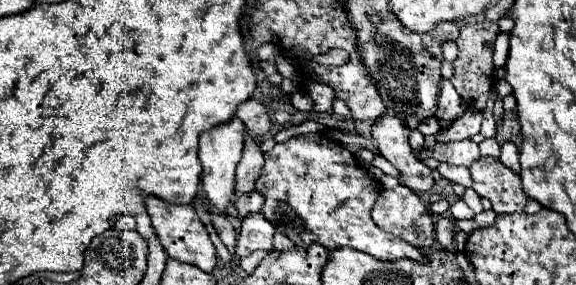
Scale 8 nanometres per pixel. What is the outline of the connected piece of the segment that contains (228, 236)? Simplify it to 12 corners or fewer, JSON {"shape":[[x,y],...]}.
{"shape":[[211,215],[219,239],[235,255],[237,231],[225,215]]}

